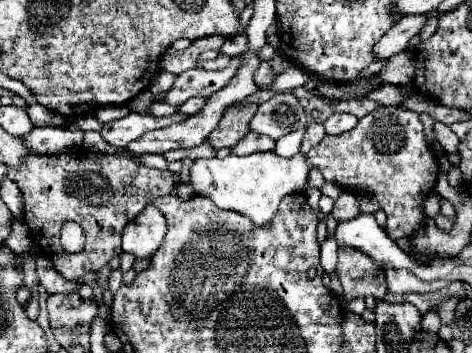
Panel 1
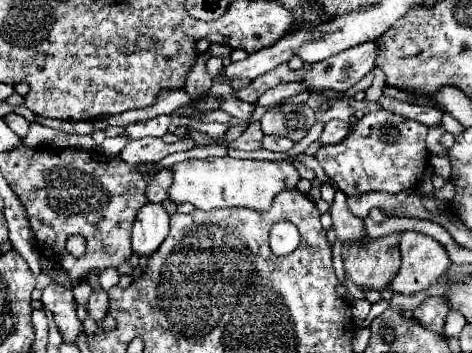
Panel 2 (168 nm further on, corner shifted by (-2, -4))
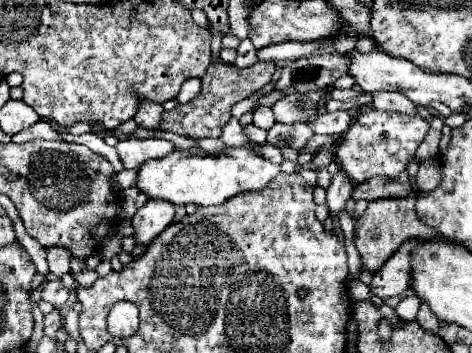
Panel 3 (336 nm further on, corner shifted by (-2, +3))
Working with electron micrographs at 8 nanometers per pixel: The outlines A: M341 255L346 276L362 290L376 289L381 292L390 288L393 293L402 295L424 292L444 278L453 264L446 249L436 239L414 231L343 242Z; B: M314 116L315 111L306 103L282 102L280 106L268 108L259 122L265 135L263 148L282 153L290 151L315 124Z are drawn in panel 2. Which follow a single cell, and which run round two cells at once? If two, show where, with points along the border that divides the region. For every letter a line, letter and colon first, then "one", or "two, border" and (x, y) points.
A: two, border (401, 234), (399, 238), (401, 263), (388, 283), (389, 287)
B: two, border (265, 136), (268, 134), (287, 136), (294, 142)

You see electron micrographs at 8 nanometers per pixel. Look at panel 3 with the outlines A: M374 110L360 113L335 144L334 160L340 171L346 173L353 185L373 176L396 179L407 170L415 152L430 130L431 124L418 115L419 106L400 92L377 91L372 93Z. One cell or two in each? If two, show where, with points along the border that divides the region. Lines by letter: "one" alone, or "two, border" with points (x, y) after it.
A: two, border (375, 109), (396, 111), (417, 115)

